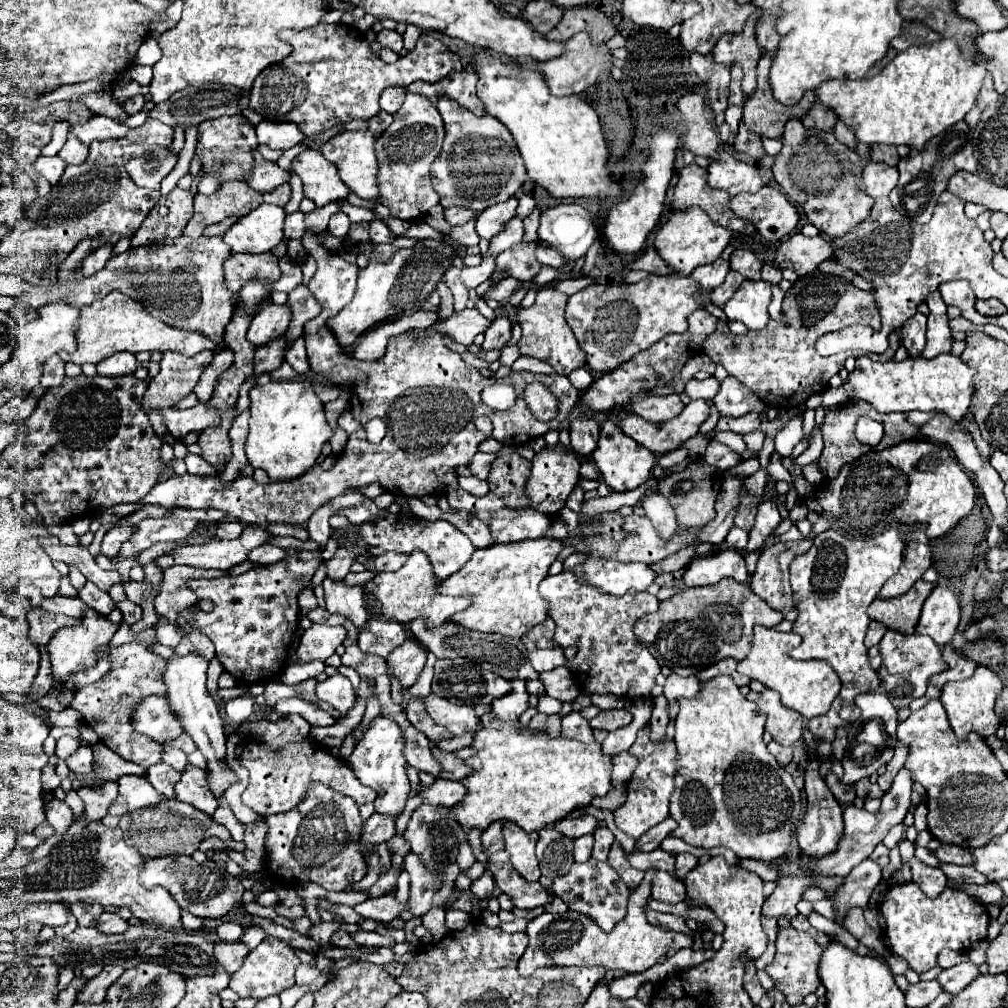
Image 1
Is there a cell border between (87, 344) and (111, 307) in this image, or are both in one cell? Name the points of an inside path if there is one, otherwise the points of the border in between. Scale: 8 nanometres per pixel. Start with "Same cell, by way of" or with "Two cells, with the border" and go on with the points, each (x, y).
Same cell, by way of (95, 324)

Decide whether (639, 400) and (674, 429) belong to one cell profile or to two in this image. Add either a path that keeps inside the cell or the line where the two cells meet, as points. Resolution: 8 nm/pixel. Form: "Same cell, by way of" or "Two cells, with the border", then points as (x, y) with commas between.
Two cells, with the border (630, 413), (639, 415), (640, 417), (646, 419), (646, 421), (660, 422), (667, 421), (671, 418), (677, 417), (683, 411), (683, 408), (685, 406)

